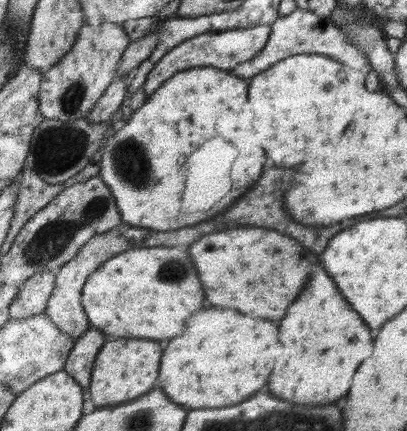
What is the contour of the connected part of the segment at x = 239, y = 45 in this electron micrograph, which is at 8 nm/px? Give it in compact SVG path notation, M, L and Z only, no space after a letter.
M260 25L254 28L214 31L194 36L178 44L162 57L162 60L150 71L143 90L149 97L174 74L196 67L211 66L230 72L236 66L256 57L268 45L270 34L272 34L272 25Z

